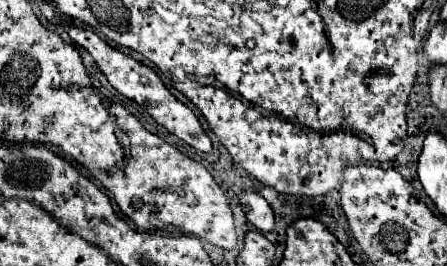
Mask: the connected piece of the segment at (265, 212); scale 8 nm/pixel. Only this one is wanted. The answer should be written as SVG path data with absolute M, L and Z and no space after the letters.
M240 193L240 205L248 221L262 233L274 229L274 213L260 193Z

